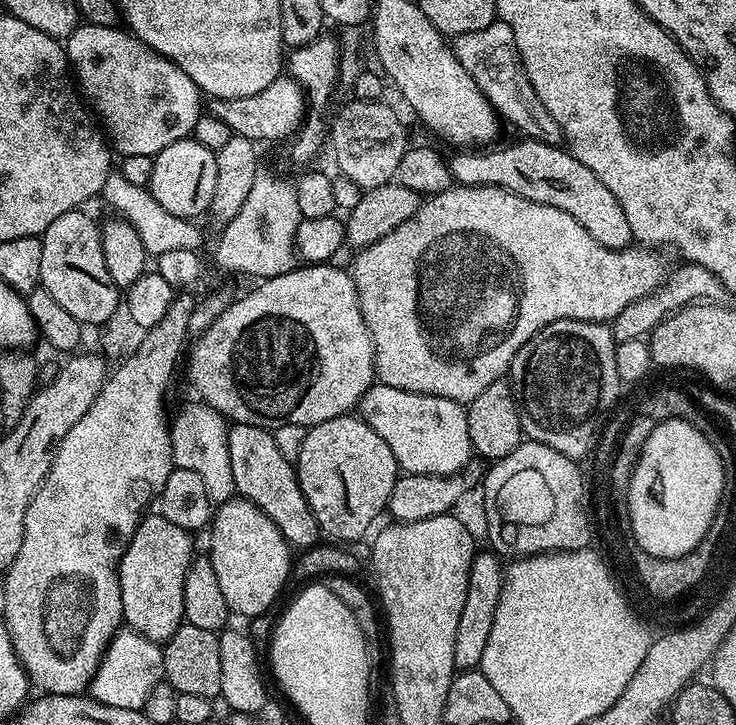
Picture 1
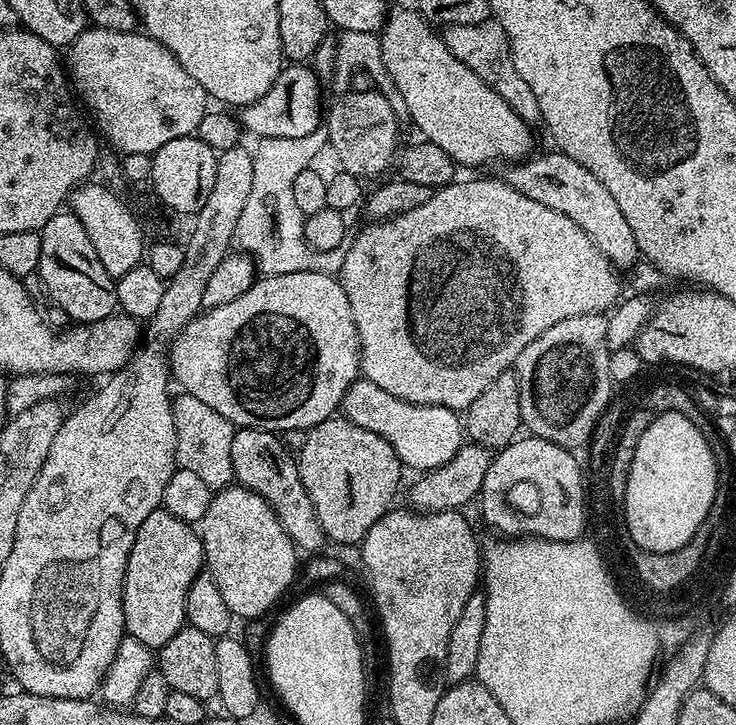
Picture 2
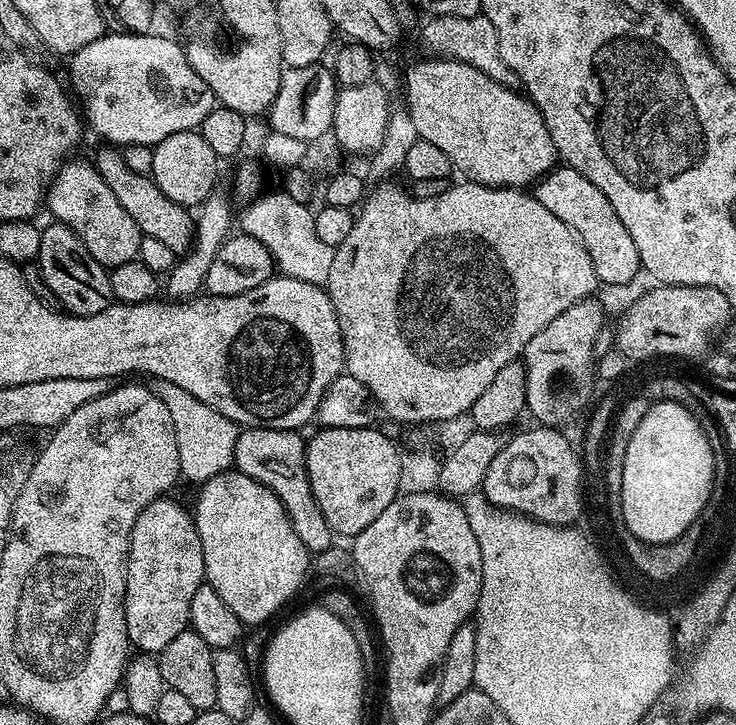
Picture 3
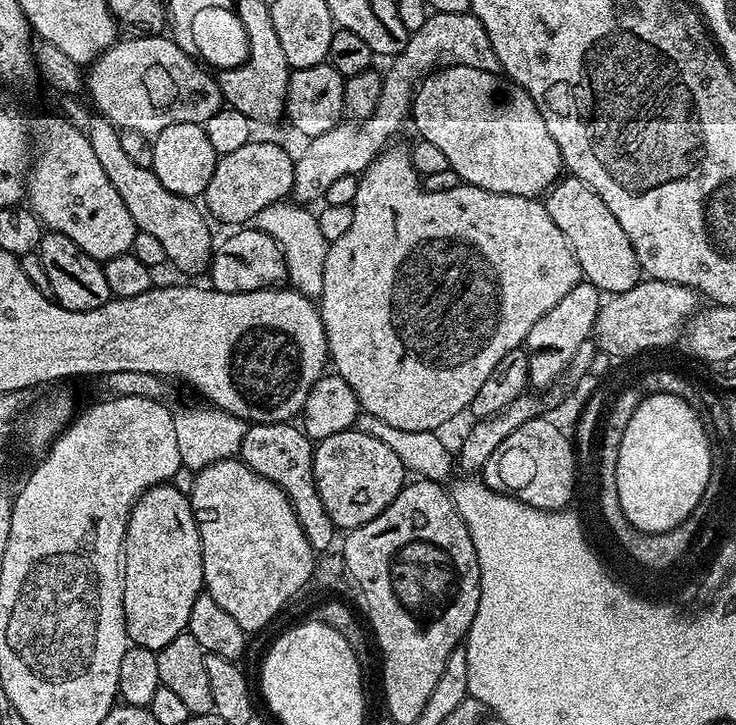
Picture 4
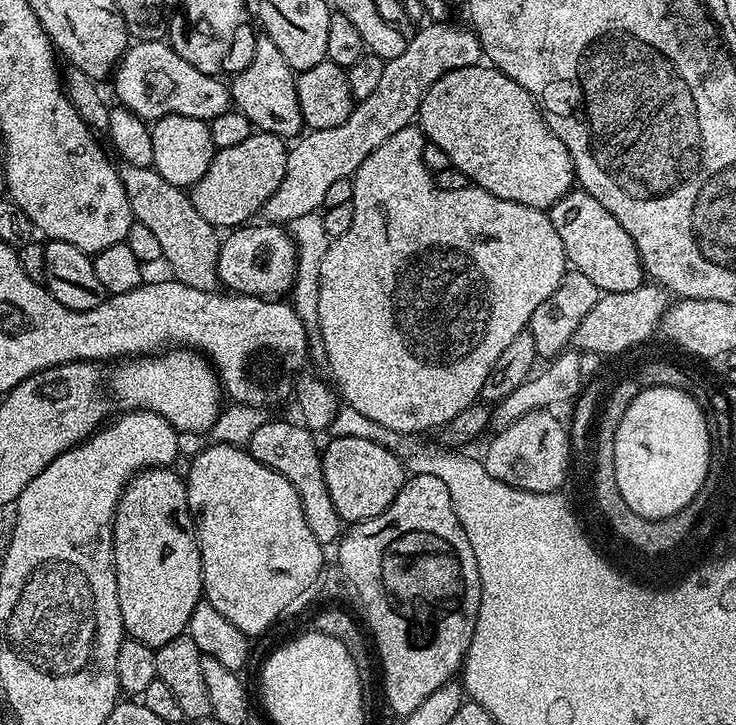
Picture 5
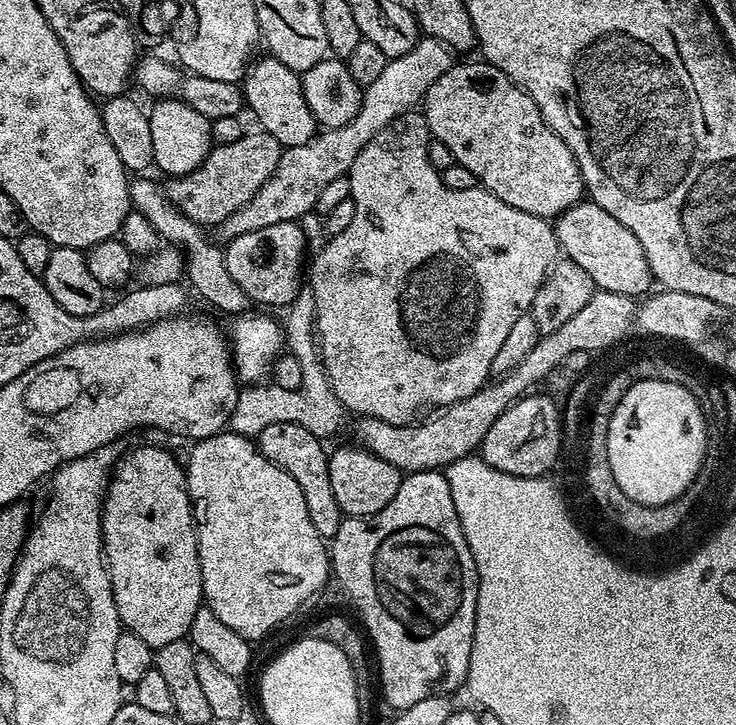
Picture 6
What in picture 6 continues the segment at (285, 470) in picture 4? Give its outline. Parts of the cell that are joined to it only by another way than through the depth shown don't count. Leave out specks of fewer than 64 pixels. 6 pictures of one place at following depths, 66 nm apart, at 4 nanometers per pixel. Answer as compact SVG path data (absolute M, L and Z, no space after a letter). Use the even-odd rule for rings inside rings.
M270 422L266 430L255 437L256 447L270 462L282 466L294 482L302 490L302 498L306 498L306 510L310 510L310 522L314 522L314 530L325 538L338 534L338 526L346 519L344 511L334 499L334 489L330 486L330 466L328 465L329 449L324 449L325 441L314 435L306 426L298 426L294 422Z

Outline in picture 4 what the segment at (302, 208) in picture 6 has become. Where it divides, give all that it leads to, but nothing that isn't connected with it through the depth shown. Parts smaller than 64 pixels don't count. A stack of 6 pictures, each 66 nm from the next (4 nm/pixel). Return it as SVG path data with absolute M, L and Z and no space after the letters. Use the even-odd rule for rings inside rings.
M432 12L421 22L417 28L411 29L406 46L397 56L391 57L388 69L383 69L383 80L381 82L381 97L374 106L372 115L361 119L359 122L341 122L334 130L326 130L326 134L318 134L307 141L301 156L295 157L296 169L294 170L294 184L291 195L301 205L308 206L311 200L323 201L329 190L338 178L343 175L359 177L372 165L377 156L389 145L392 134L403 126L404 120L409 119L412 106L414 89L425 76L431 76L442 68L450 66L470 66L474 70L486 70L487 72L499 73L501 71L498 62L498 54L494 54L494 46L490 46L490 34L486 34L486 26L478 22L478 18L471 12Z

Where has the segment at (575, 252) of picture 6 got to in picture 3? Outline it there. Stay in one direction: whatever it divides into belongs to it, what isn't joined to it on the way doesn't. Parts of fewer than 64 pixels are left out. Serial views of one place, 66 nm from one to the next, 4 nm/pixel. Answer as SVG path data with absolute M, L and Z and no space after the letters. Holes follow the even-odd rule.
M567 166L553 167L552 171L541 176L534 188L534 195L554 218L566 222L580 240L580 245L590 254L590 262L596 271L597 281L604 284L628 284L642 269L638 258L638 246L634 246L634 238L630 238L626 226L622 226L622 218L618 218L614 206L610 206L610 198L590 182L578 170Z

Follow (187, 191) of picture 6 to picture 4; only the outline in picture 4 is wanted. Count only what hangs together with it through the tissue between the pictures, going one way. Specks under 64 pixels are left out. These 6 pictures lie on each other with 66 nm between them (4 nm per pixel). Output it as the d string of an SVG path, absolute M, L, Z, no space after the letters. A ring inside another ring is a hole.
M256 142L251 145L251 148L242 146L217 159L216 169L210 178L210 186L206 186L202 197L203 207L213 221L221 220L224 224L236 224L232 226L247 225L250 220L248 176L252 179L252 196L257 200L257 205L278 204L292 191L295 169L296 162L293 153L288 153L280 144Z

